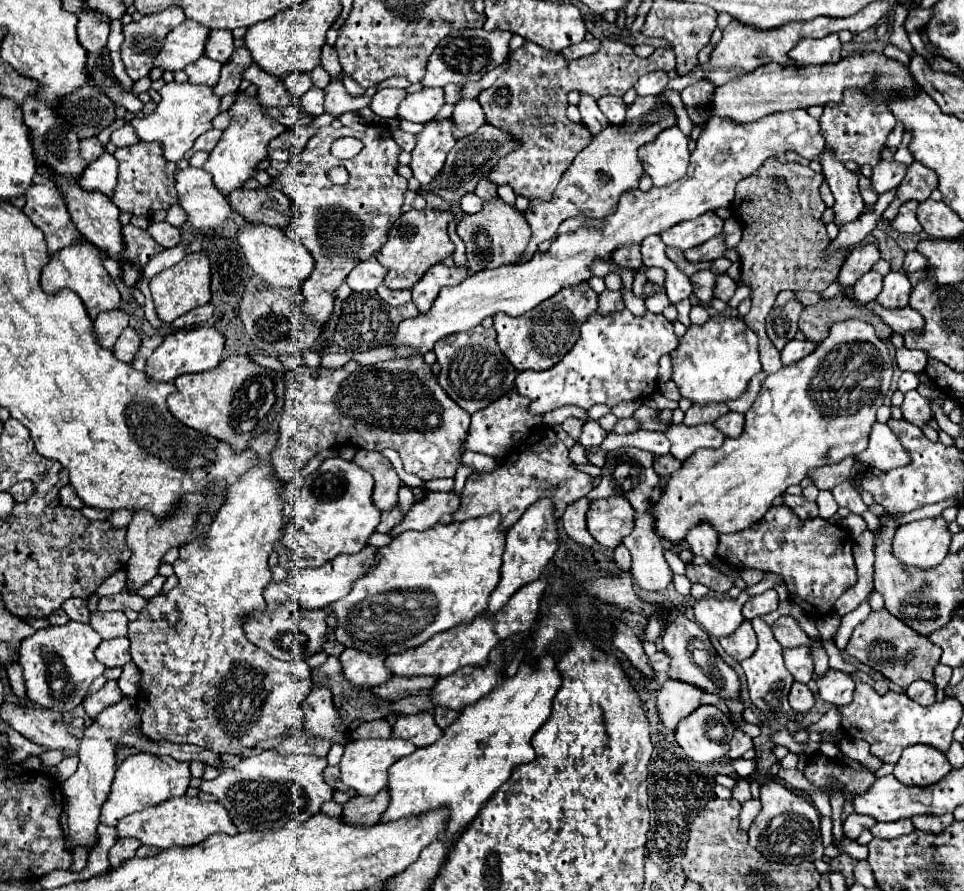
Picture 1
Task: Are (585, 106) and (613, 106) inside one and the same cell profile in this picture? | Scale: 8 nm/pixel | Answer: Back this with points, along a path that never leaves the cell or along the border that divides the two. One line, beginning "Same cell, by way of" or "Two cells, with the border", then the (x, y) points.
Two cells, with the border (597, 100), (600, 111), (604, 113), (604, 115), (607, 117), (607, 120), (611, 124)

